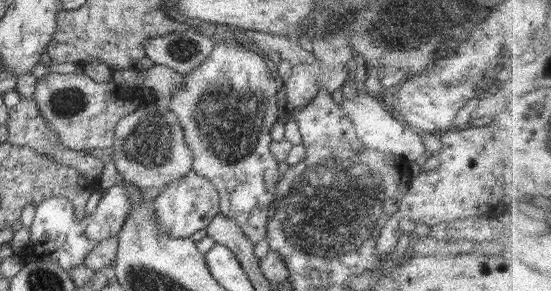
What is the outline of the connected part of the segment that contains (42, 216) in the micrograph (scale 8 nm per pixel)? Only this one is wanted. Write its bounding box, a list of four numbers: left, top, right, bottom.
[21,182,134,272]

